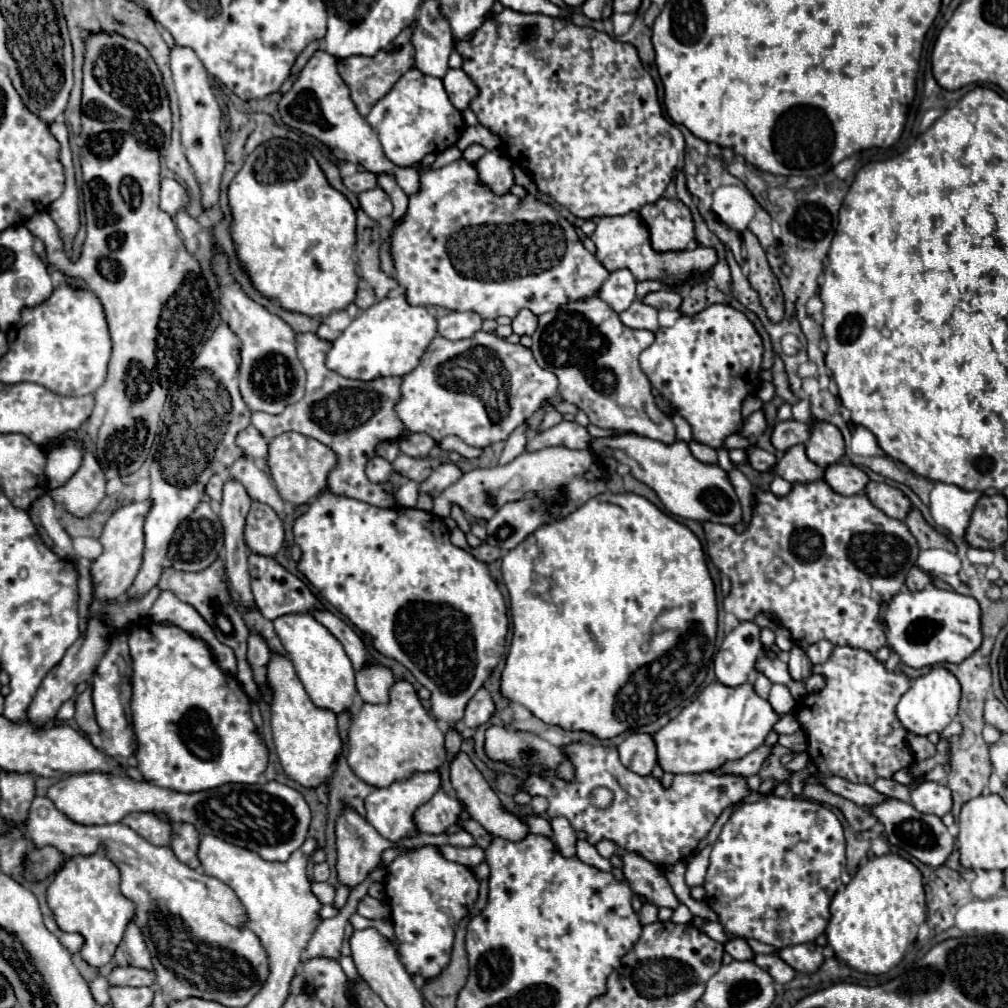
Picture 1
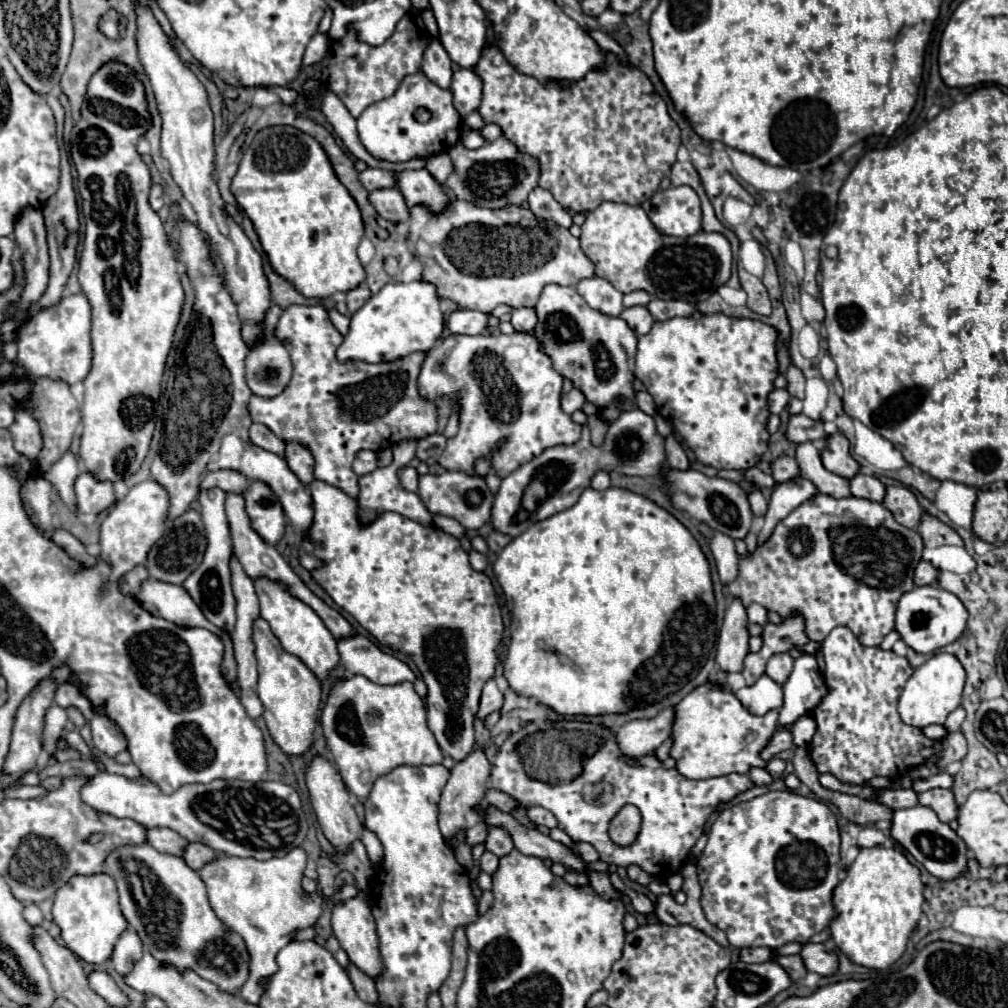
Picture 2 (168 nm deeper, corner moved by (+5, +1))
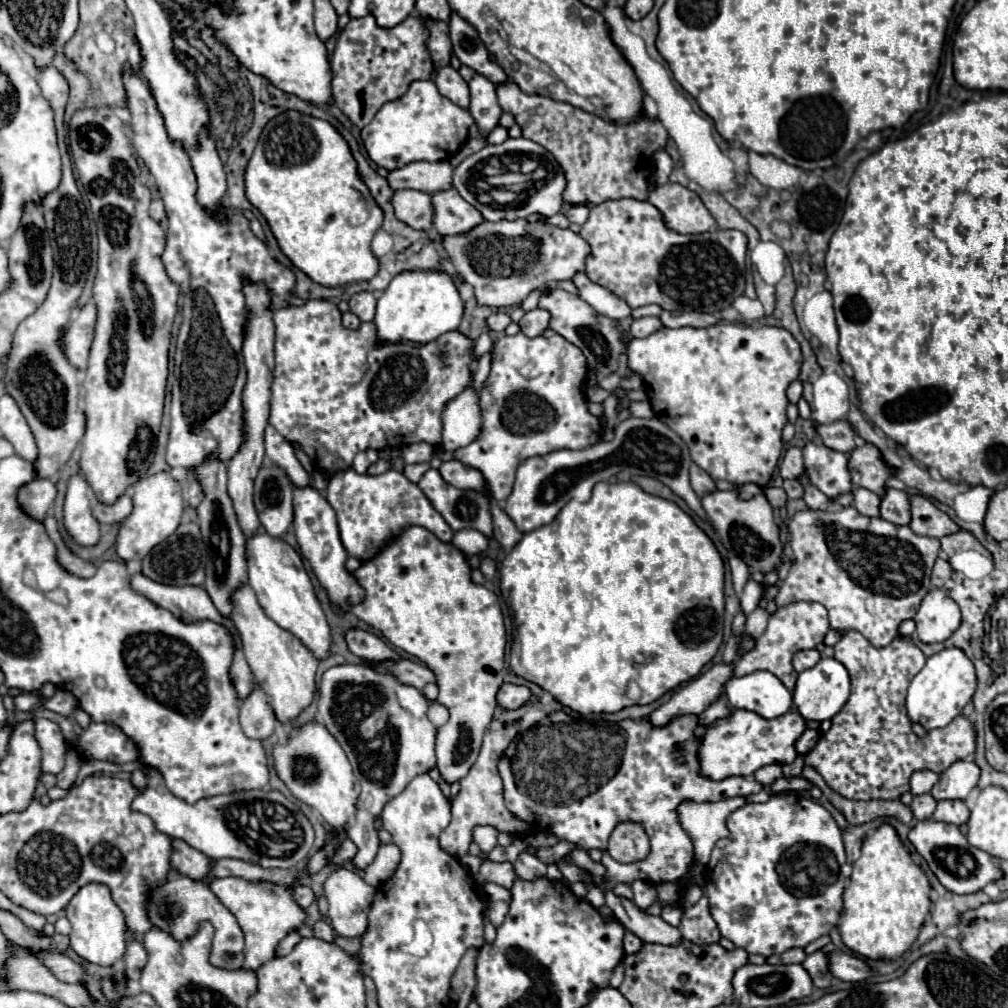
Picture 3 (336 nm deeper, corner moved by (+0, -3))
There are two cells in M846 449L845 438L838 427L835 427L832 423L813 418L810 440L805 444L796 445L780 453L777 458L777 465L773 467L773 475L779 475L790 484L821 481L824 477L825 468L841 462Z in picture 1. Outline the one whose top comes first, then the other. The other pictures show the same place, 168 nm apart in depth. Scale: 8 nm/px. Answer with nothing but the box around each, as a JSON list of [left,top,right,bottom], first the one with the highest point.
[[805,418,847,468],[773,444,825,484]]

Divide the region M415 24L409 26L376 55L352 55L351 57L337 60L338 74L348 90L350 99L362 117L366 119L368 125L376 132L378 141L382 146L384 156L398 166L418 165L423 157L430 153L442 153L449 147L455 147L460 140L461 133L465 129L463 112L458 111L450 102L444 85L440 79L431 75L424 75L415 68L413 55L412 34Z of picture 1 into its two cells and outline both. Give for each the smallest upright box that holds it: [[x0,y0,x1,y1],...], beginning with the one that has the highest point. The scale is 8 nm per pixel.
[[337,24,415,117],[365,68,465,166]]

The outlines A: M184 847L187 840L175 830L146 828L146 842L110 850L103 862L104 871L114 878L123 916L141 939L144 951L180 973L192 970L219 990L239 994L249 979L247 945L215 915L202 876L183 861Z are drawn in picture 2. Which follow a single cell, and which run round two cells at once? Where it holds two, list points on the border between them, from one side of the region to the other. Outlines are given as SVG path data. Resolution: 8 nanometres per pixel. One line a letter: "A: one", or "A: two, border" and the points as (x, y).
A: two, border (146, 842), (159, 851), (181, 857)

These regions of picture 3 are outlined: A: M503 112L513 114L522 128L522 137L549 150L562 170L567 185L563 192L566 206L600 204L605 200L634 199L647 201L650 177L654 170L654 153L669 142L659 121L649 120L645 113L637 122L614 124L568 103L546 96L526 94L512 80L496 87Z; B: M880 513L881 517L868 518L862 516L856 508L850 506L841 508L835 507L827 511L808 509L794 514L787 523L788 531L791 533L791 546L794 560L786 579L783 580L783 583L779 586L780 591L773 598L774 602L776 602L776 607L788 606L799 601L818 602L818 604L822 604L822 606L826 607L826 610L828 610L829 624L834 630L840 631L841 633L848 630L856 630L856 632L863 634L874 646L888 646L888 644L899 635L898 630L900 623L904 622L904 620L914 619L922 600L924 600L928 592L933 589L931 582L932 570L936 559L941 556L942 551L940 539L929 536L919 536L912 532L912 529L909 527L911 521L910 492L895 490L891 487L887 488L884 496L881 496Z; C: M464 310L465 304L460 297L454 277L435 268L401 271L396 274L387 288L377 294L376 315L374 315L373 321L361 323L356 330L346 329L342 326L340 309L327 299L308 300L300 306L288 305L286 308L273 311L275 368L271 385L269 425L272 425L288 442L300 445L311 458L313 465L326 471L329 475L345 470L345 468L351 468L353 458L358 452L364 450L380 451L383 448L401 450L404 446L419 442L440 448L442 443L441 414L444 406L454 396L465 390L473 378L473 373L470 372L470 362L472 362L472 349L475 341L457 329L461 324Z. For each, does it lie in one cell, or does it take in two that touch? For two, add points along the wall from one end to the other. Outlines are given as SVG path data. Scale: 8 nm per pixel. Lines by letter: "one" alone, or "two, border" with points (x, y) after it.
A: one
B: two, border (880, 517), (887, 519), (895, 525), (908, 526)
C: two, border (373, 321), (377, 336), (388, 342), (405, 341), (421, 344), (446, 331), (456, 329)

